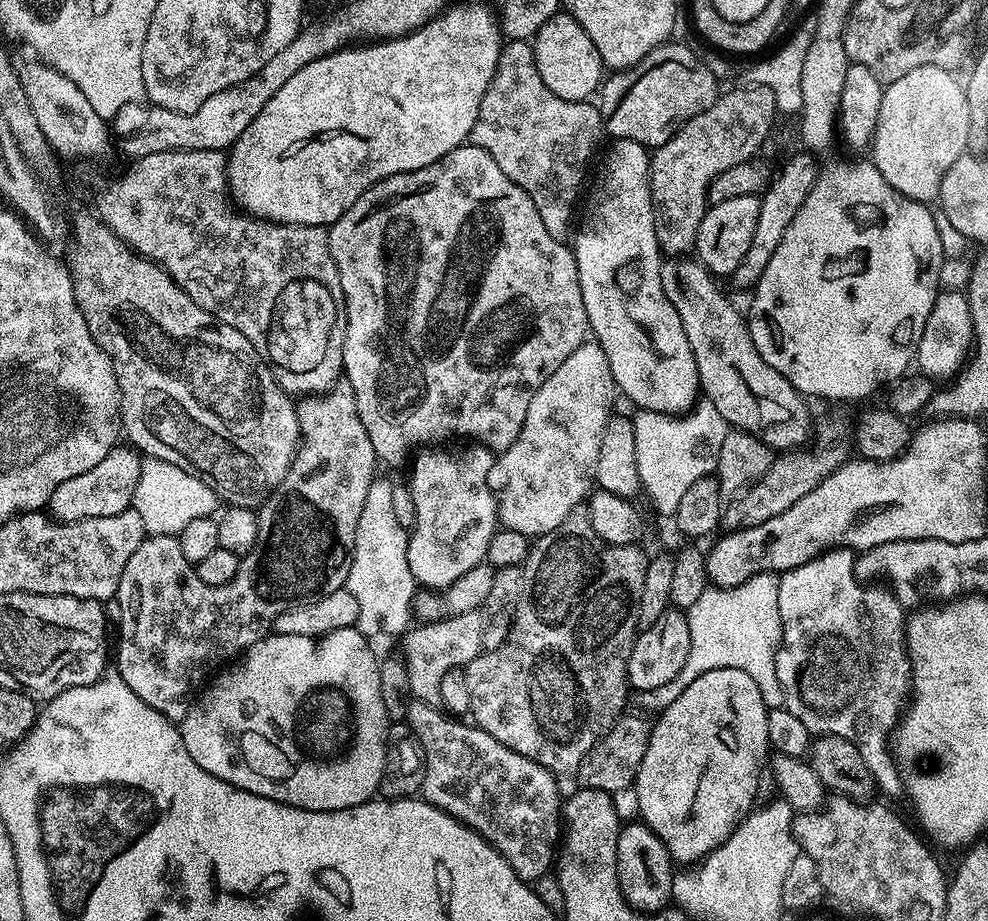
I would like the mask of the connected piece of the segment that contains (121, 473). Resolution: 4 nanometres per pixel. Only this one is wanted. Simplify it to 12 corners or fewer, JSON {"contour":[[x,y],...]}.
{"contour":[[112,449],[54,490],[57,520],[110,518],[132,507],[141,453]]}

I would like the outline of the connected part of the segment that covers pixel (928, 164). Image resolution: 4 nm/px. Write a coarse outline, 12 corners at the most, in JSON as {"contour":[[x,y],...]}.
{"contour":[[918,66],[885,87],[870,159],[935,201],[967,153],[964,84]]}

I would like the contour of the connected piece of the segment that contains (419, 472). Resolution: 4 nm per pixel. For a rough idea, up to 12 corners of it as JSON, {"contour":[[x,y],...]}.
{"contour":[[492,449],[411,457],[410,574],[447,590],[498,529]]}

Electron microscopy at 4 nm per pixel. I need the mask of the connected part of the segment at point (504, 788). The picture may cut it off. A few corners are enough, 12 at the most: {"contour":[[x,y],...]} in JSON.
{"contour":[[435,704],[406,720],[423,799],[518,878],[549,875],[562,793],[542,765]]}

